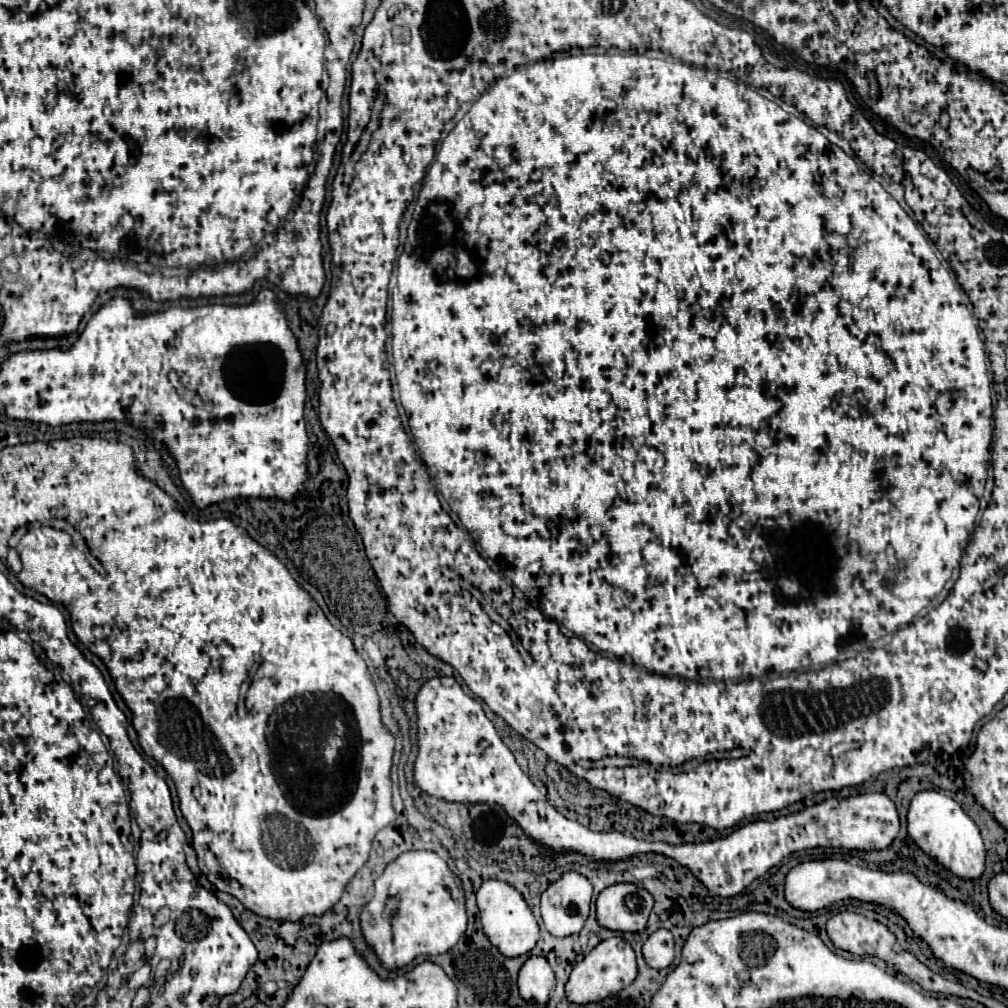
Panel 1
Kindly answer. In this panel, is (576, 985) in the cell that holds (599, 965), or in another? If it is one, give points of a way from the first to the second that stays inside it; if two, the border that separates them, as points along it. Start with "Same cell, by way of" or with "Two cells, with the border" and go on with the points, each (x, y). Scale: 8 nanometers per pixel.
Same cell, by way of (593, 982)

